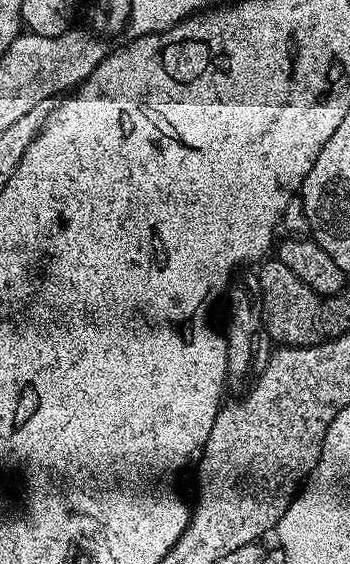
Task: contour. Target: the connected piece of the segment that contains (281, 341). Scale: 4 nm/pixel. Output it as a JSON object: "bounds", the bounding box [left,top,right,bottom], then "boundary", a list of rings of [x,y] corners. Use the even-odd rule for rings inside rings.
{"bounds":[258,257,320,347],"boundary":[[[276,257],[267,258],[258,269],[258,291],[262,294],[262,303],[260,299],[260,323],[265,334],[267,331],[275,339],[275,344],[284,347],[314,346],[320,339],[318,329],[320,325],[320,297],[318,294],[312,289],[308,289],[308,285],[304,285],[304,281],[300,281],[300,277],[296,277],[296,273],[292,273],[292,269],[288,269],[288,265],[284,265]]]}

